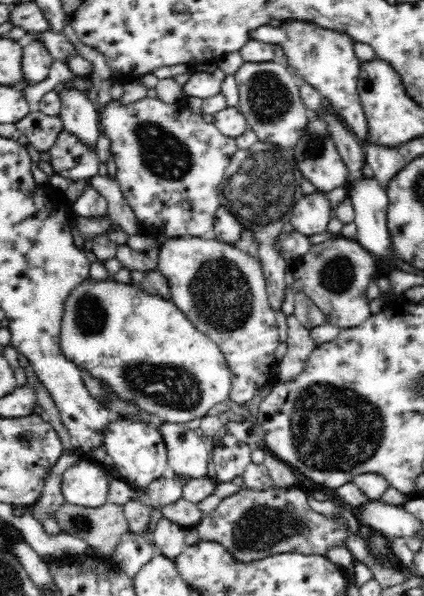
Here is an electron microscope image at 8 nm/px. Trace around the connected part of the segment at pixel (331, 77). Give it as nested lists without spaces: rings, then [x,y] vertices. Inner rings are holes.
[[[282,22],[279,28],[273,28],[270,24],[266,24],[253,29],[248,34],[247,39],[282,46],[284,52],[288,54],[293,73],[299,79],[308,81],[320,91],[323,97],[330,100],[329,106],[348,125],[356,139],[366,144],[368,135],[370,135],[370,128],[368,128],[368,120],[366,120],[366,114],[359,99],[358,76],[361,61],[353,50],[355,42],[345,33],[322,29],[311,23],[288,22],[293,24],[287,25],[286,22]]]

